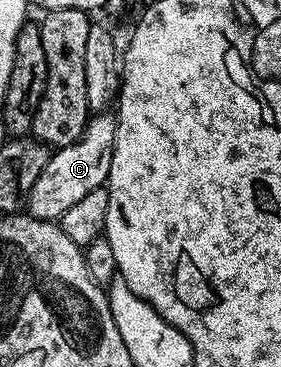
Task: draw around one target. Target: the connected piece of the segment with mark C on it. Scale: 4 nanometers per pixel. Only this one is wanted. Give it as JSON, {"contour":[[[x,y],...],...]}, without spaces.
{"contour":[[[113,112],[96,113],[87,121],[80,139],[63,149],[54,149],[51,152],[48,163],[44,171],[40,171],[36,183],[32,183],[30,196],[26,198],[24,205],[30,216],[40,219],[41,221],[57,222],[64,215],[64,211],[69,211],[79,199],[84,199],[84,195],[90,194],[91,191],[103,188],[105,186],[110,168],[112,167],[112,151],[118,138],[118,123]]]}

